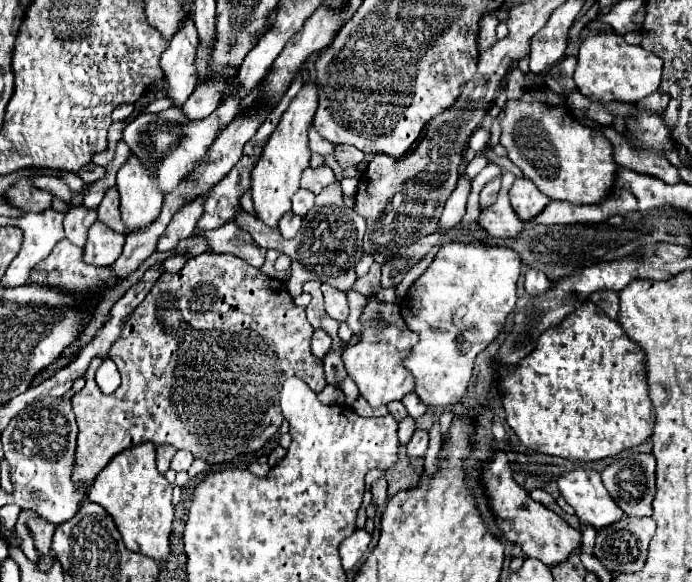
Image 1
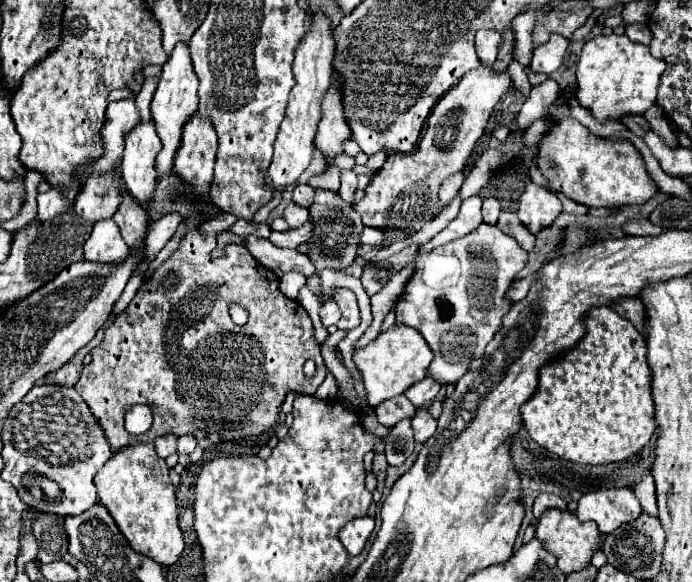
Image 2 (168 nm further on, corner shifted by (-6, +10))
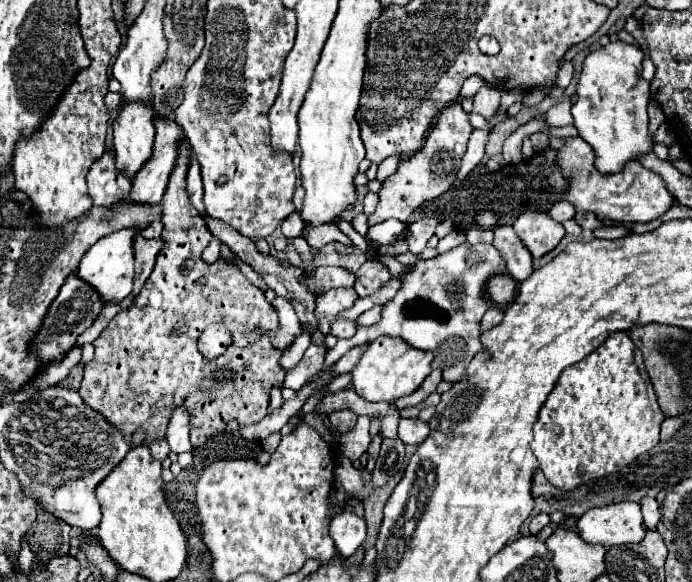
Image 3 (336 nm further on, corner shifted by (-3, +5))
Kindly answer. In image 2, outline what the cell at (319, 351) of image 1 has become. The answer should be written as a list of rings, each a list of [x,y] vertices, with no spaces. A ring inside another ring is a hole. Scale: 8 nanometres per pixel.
[[[328,300],[326,304],[322,304],[320,318],[322,318],[324,328],[328,328],[328,326],[332,326],[332,324],[336,324],[340,320],[340,310],[338,310],[338,306],[336,306],[334,300]]]

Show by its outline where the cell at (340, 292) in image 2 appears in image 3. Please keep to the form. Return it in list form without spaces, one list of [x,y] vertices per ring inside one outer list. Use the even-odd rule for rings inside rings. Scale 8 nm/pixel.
[[[335,321],[333,323],[333,329],[331,329],[331,335],[335,335],[337,339],[347,339],[347,337],[353,337],[355,335],[355,329],[357,325],[353,321]]]

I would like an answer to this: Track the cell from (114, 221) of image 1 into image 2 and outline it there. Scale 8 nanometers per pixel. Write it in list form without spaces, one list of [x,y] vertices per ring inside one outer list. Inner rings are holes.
[[[122,192],[122,202],[112,220],[120,226],[122,238],[130,248],[138,248],[146,236],[148,230],[148,212],[136,204],[136,200],[128,194]]]

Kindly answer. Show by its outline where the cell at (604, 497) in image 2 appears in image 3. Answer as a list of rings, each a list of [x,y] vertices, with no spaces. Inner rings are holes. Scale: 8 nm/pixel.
[[[629,501],[589,509],[577,521],[577,527],[587,543],[599,543],[603,547],[637,543],[645,537],[641,507]]]

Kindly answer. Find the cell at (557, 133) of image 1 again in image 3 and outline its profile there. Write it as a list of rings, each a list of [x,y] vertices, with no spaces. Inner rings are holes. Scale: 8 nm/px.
[[[581,137],[565,139],[565,145],[559,149],[557,157],[559,167],[569,179],[569,191],[565,193],[565,199],[575,205],[575,209],[591,211],[597,217],[605,217],[619,223],[649,223],[667,213],[667,209],[675,201],[675,197],[667,191],[665,181],[657,173],[645,169],[639,161],[627,163],[621,173],[601,175],[593,165],[593,149],[585,145]]]

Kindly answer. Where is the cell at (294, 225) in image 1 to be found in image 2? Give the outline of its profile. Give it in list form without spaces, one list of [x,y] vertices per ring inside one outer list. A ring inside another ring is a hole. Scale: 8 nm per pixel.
[[[292,202],[292,204],[288,204],[286,210],[284,210],[284,218],[286,218],[286,222],[288,222],[290,228],[300,228],[302,224],[308,222],[308,210]]]

